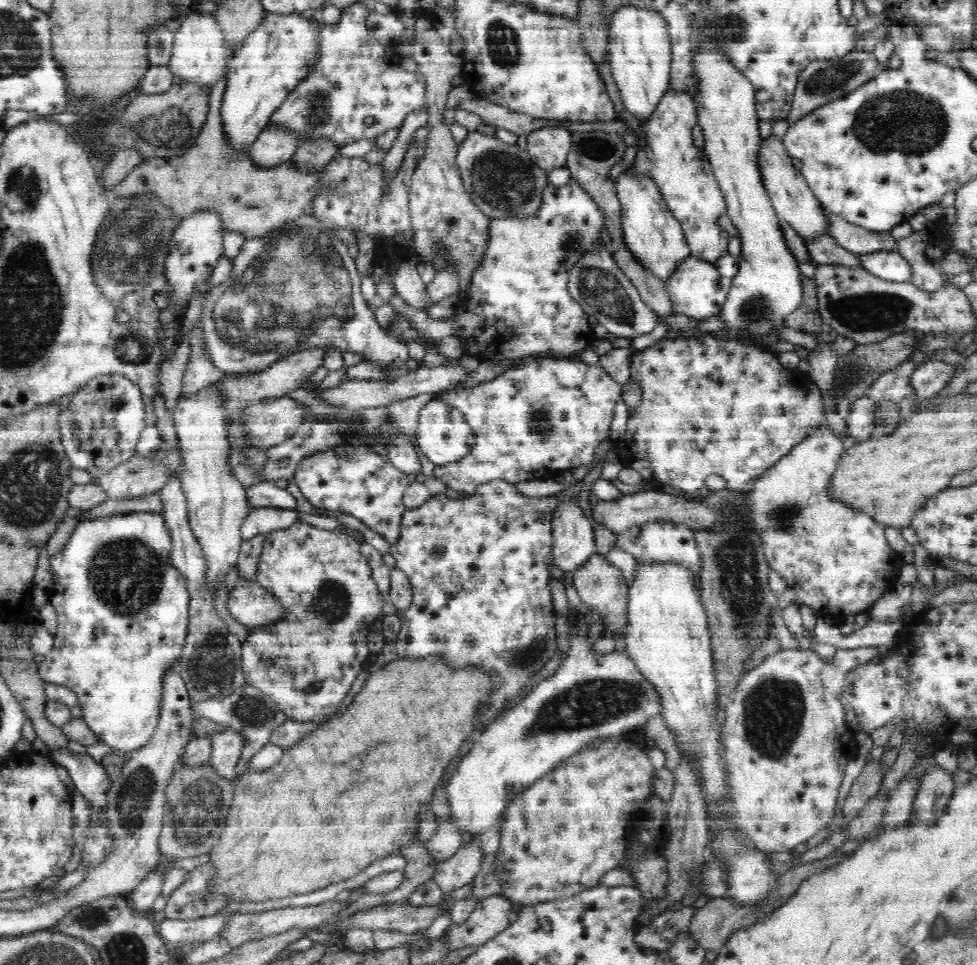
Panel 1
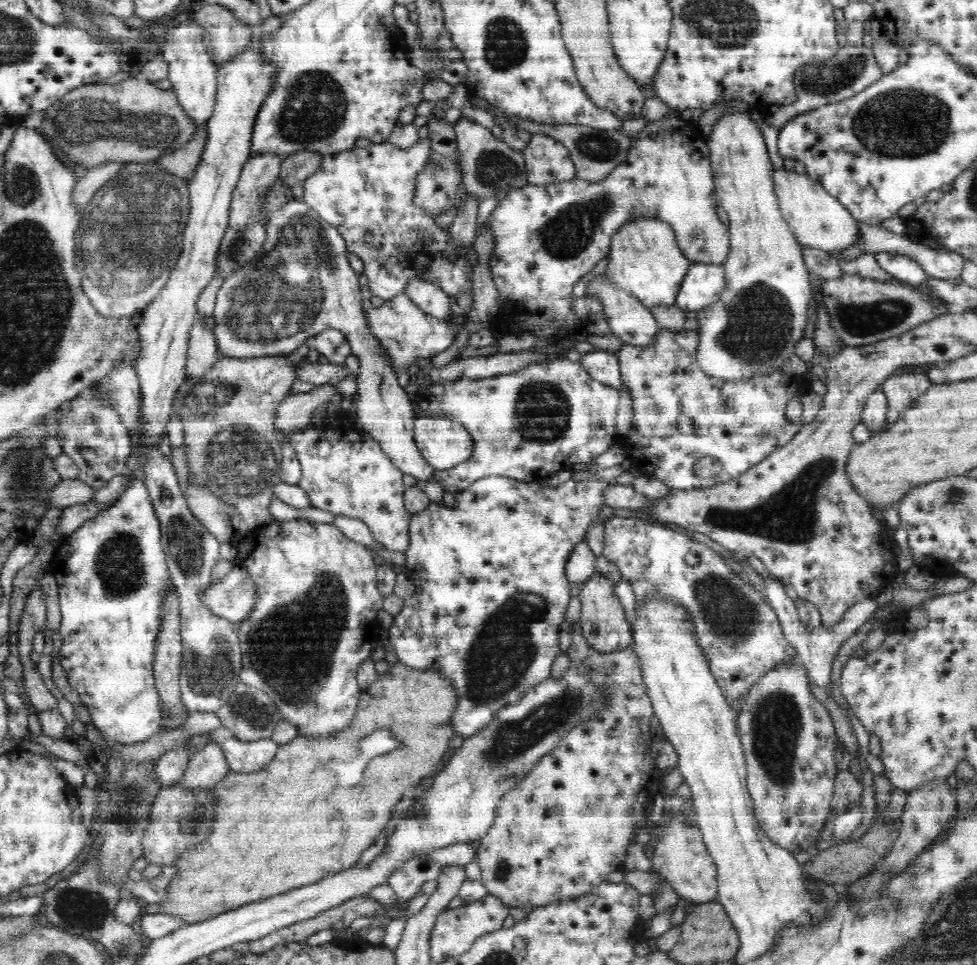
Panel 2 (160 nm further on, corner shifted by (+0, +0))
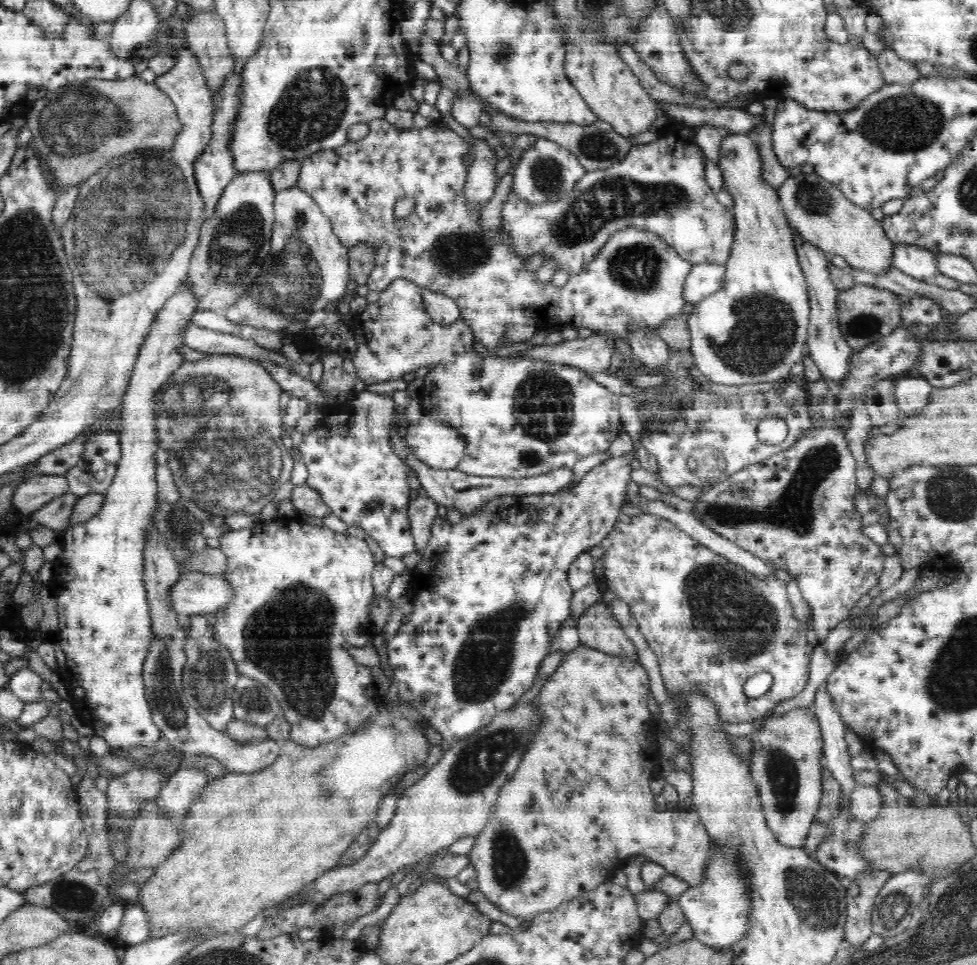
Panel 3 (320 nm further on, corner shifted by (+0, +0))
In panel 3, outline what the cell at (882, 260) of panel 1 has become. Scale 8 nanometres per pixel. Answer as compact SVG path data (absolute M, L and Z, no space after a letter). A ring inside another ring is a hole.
M896 243L893 249L893 267L922 281L933 281L938 273L935 254L920 246Z

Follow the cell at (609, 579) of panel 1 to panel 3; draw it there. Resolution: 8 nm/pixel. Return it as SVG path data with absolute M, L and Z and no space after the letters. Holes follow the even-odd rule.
M588 607L576 621L582 645L638 661L636 646L623 632L610 608Z

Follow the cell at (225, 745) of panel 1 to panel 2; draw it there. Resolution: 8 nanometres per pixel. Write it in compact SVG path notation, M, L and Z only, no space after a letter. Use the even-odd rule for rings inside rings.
M208 744L196 751L188 761L179 783L187 790L210 789L230 771L222 749Z

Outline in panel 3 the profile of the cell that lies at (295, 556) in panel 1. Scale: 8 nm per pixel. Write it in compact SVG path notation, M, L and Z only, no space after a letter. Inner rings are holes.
M277 514L274 520L263 520L250 528L240 528L238 530L230 528L226 534L219 538L219 541L219 549L226 555L229 562L222 575L228 581L228 584L231 584L231 589L235 595L231 598L230 603L214 614L215 639L220 641L220 644L224 644L231 652L238 673L253 680L258 680L275 695L281 705L282 716L290 723L290 741L306 746L306 748L312 748L322 743L333 742L340 736L356 733L362 728L362 724L377 712L377 705L381 700L379 692L375 690L376 686L374 678L372 678L371 668L358 664L349 653L350 646L364 646L374 636L371 631L368 631L368 627L373 626L370 606L371 600L374 599L376 594L371 572L374 571L376 560L374 560L374 554L372 554L370 548L366 546L365 539L354 538L348 533L334 532L324 525L318 526L313 522L307 522L305 517L286 518Z

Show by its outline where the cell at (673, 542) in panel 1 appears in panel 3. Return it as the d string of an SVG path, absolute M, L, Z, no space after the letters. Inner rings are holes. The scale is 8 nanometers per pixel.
M620 513L614 528L600 545L604 549L603 591L610 590L627 602L639 632L657 656L666 689L684 693L692 693L697 688L704 690L719 706L719 717L732 724L756 720L804 690L814 647L808 643L806 630L794 615L787 586L775 575L756 577L742 565L700 544L672 521L650 513L638 516ZM760 672L770 672L774 685L767 695L748 698L744 684Z

